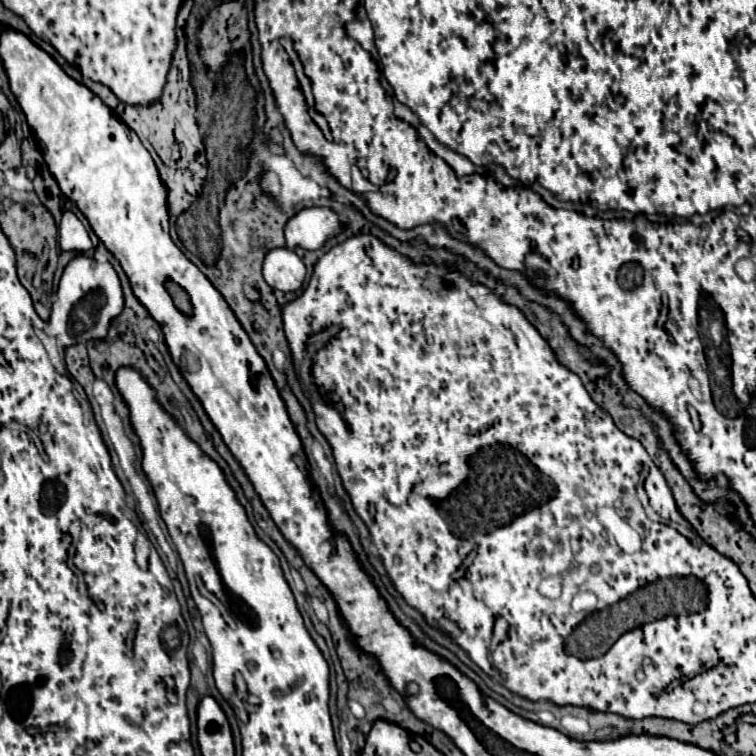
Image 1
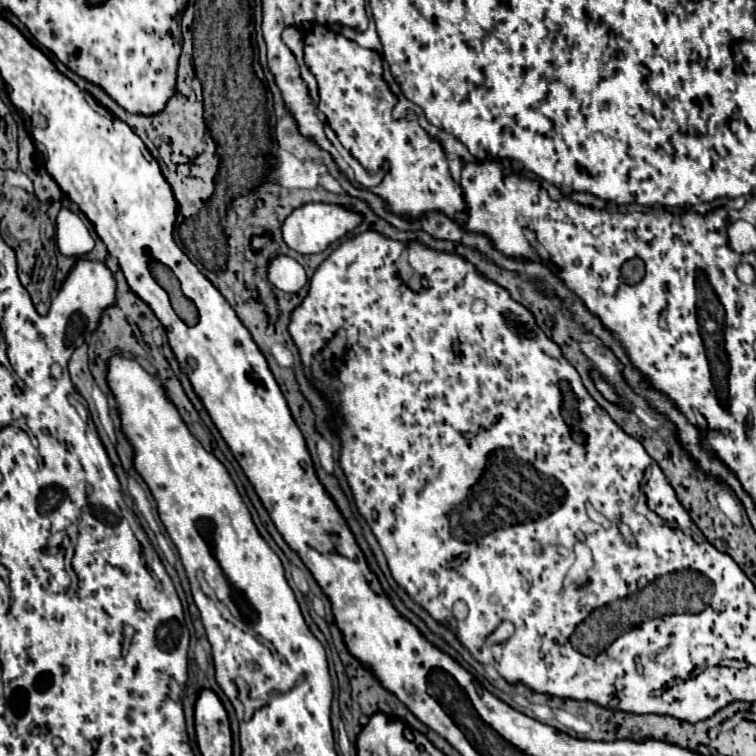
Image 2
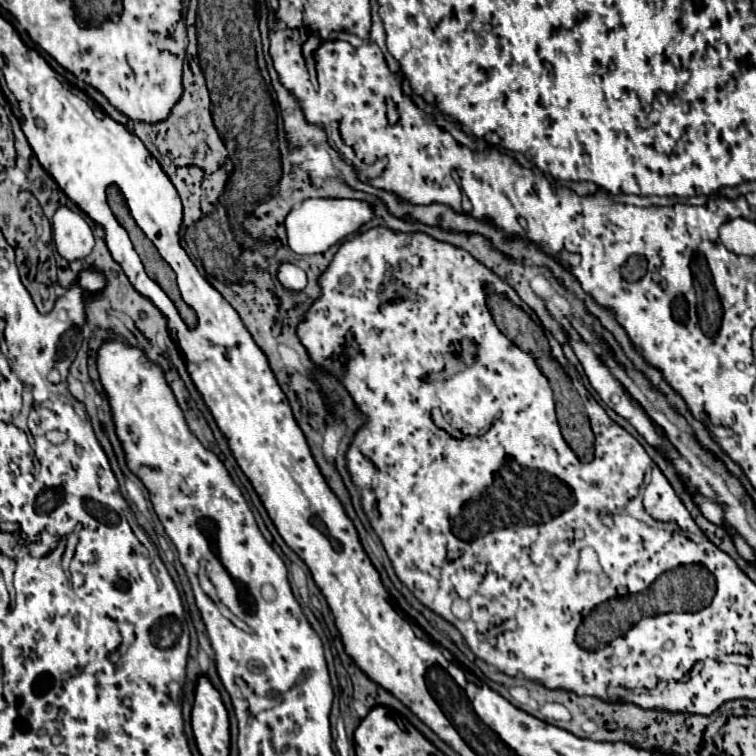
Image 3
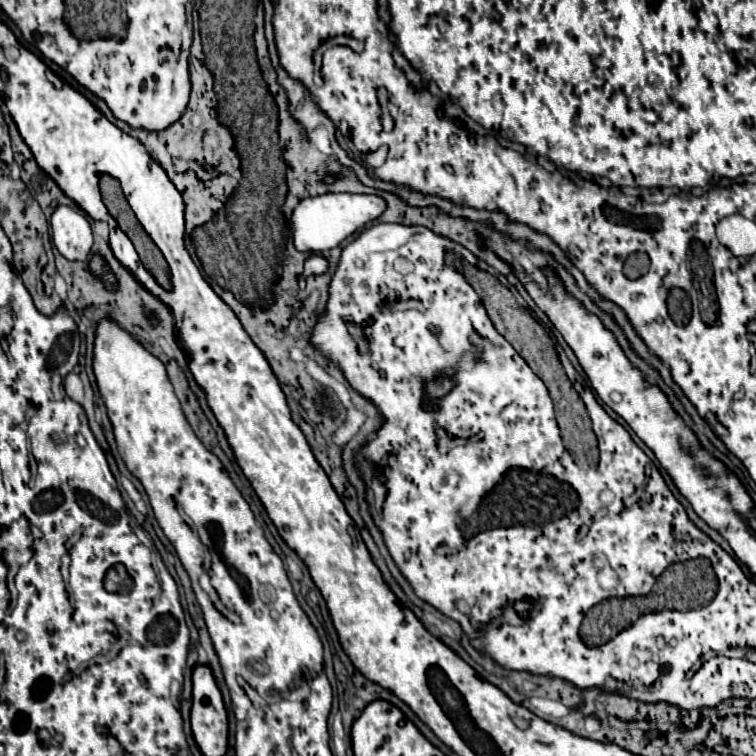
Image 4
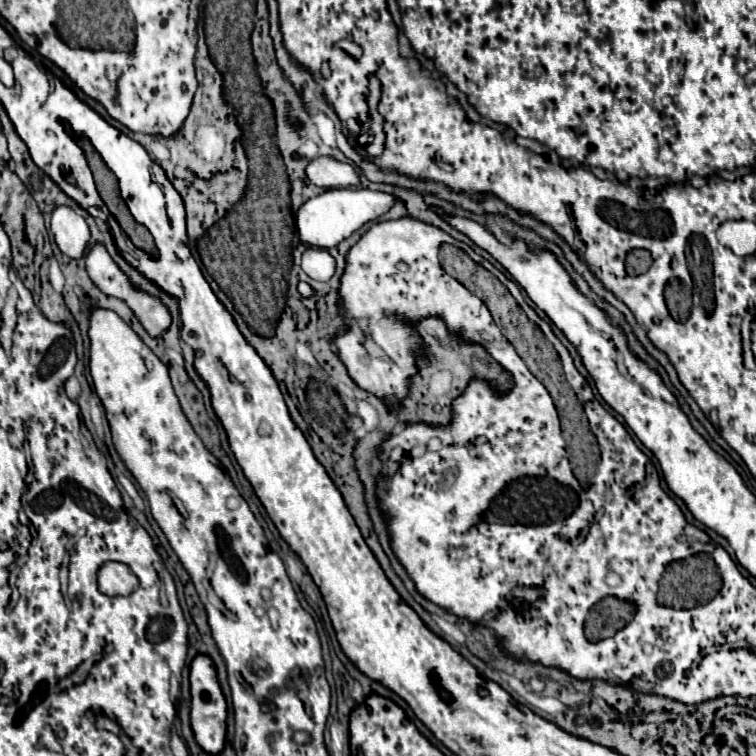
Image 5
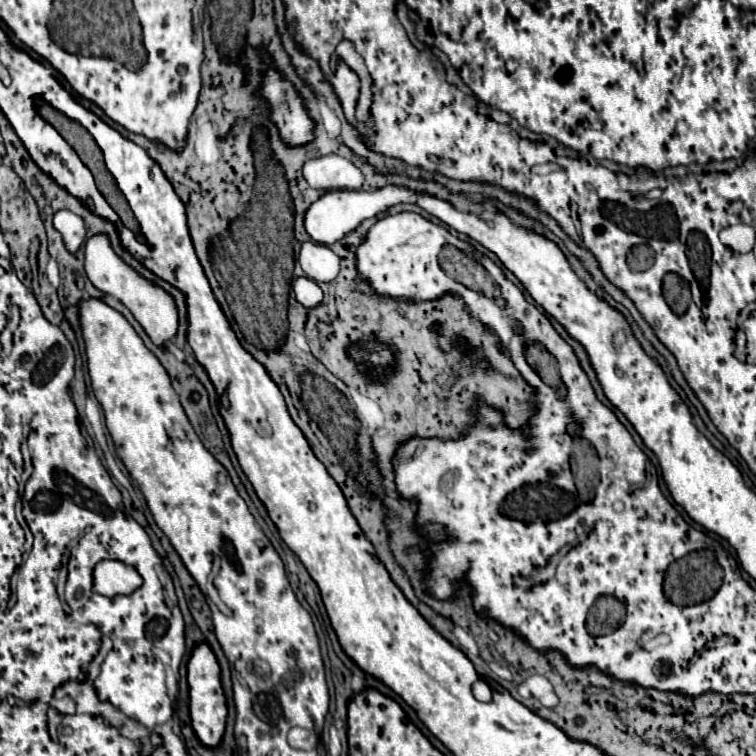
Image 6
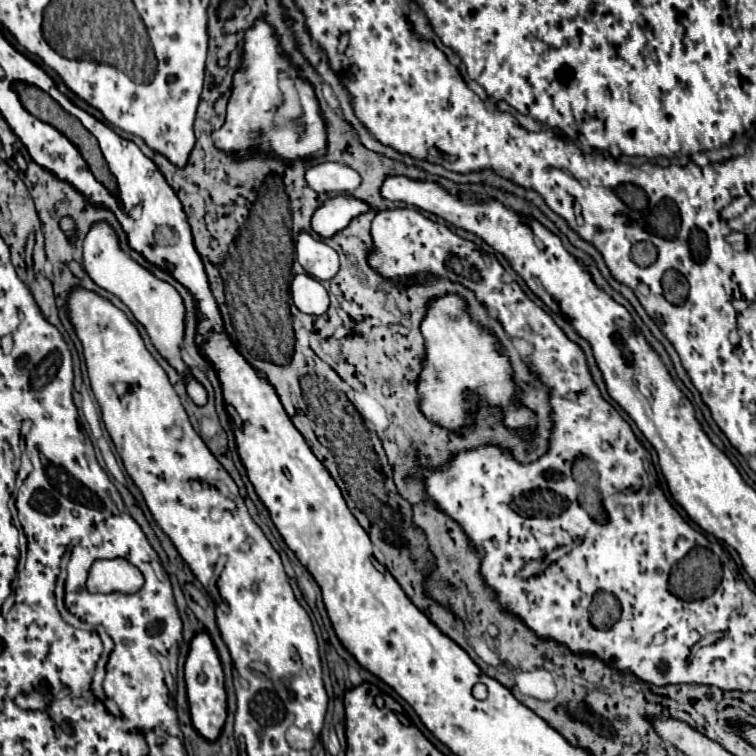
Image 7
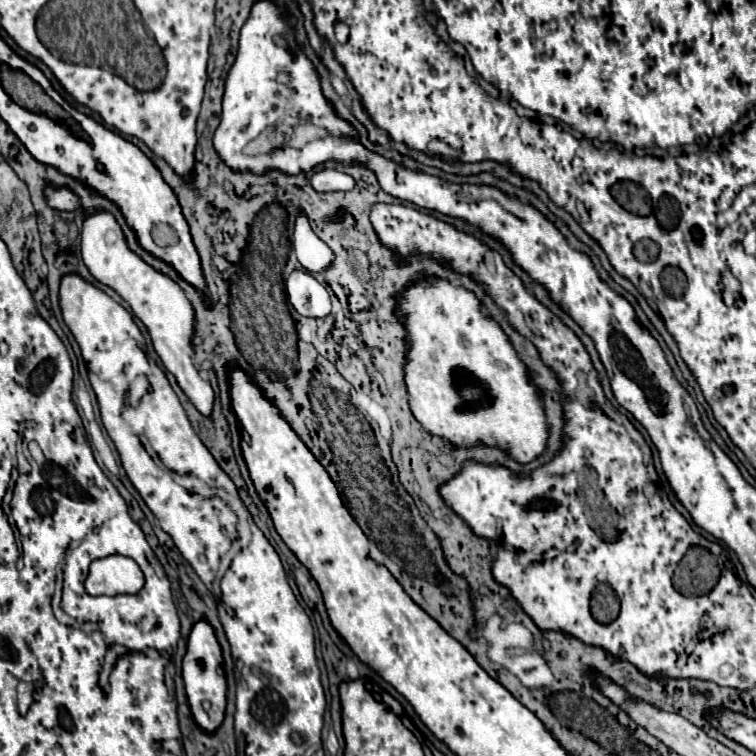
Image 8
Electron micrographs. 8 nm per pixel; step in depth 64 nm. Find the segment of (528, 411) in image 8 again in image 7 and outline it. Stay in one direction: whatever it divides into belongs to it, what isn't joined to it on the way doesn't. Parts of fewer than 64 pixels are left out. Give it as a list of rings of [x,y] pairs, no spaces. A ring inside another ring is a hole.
[[[444,296],[434,300],[428,306],[426,318],[420,324],[422,336],[426,340],[426,362],[422,364],[422,374],[418,380],[420,408],[424,416],[432,418],[436,424],[446,426],[452,432],[466,422],[466,410],[472,402],[462,398],[464,390],[472,390],[482,394],[492,406],[502,406],[504,422],[508,428],[524,428],[534,424],[534,416],[530,410],[512,404],[512,370],[506,360],[496,350],[496,340],[480,326],[476,326],[464,310],[464,302],[458,296]]]

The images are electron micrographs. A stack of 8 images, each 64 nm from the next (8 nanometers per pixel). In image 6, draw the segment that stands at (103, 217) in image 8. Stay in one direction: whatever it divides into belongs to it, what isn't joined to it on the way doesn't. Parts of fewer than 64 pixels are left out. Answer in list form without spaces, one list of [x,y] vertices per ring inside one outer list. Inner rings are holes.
[[[92,236],[86,242],[86,260],[84,260],[84,268],[86,274],[90,278],[90,282],[104,294],[112,294],[114,298],[118,298],[132,314],[134,318],[140,322],[140,326],[144,328],[144,332],[150,336],[150,340],[158,346],[166,344],[168,340],[172,340],[176,336],[178,330],[178,310],[174,306],[172,296],[168,296],[162,288],[148,284],[138,272],[134,272],[130,266],[126,266],[110,248],[110,240],[106,236]]]

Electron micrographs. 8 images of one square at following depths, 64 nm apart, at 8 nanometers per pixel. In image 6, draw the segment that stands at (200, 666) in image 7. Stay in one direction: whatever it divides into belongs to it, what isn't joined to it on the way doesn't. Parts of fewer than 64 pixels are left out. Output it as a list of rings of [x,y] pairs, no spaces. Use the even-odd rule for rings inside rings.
[[[198,644],[192,652],[192,658],[188,662],[188,686],[190,686],[190,718],[192,728],[198,736],[198,740],[206,748],[216,748],[222,742],[224,724],[226,724],[226,698],[220,684],[220,666],[216,662],[216,656],[212,654],[210,646]]]

